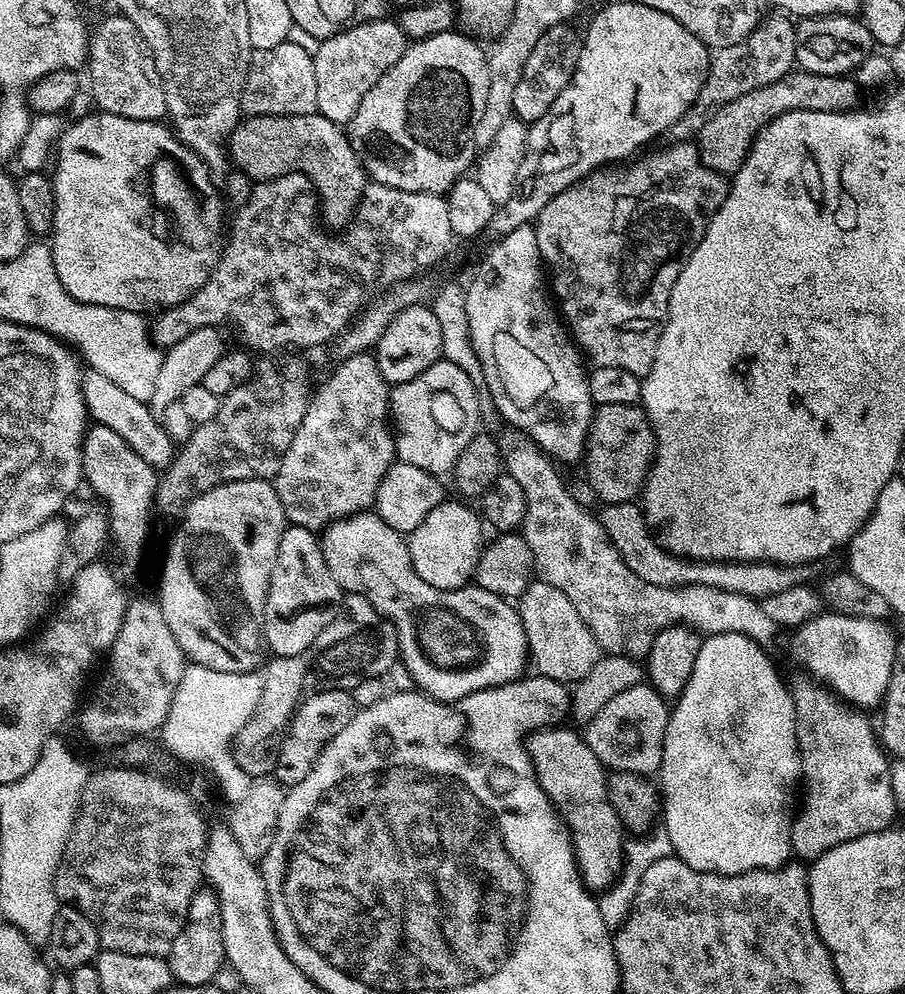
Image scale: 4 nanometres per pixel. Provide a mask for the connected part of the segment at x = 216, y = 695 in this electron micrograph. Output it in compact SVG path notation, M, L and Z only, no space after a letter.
M201 664L185 667L170 702L170 714L158 733L159 739L164 739L165 746L178 759L205 768L220 783L229 805L242 802L242 798L250 794L253 777L247 776L242 766L238 766L232 753L232 741L238 730L246 726L250 714L254 714L254 706L258 706L258 698L262 698L263 681L259 671L230 674L210 670Z

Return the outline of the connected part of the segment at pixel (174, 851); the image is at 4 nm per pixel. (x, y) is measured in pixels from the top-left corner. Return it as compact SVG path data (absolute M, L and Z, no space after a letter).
M123 766L124 768L100 768L89 780L85 779L80 793L80 808L76 811L76 819L72 822L72 833L63 848L64 853L56 871L56 895L65 905L82 910L90 922L98 930L100 947L105 952L121 952L122 954L138 954L139 956L167 957L170 946L174 946L174 938L182 934L182 926L186 922L186 914L190 910L190 898L202 886L204 880L204 847L208 841L209 821L204 821L196 800L184 788L163 780L160 776L148 772L144 766Z

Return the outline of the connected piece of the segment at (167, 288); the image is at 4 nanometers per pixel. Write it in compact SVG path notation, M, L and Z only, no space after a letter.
M92 110L89 116L76 120L68 129L65 127L58 136L58 147L54 152L56 173L51 173L52 193L54 194L54 218L50 233L50 247L54 258L54 270L58 274L58 282L74 298L83 304L110 306L127 312L141 314L155 313L157 310L171 308L189 300L208 280L214 267L214 252L212 256L212 216L208 212L216 212L222 205L222 196L212 185L213 173L205 166L204 160L194 150L178 142L178 137L167 123L155 120L131 120L118 114Z

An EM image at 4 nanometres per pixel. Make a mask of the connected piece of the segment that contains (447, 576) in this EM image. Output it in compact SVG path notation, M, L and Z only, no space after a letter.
M445 498L406 536L412 568L418 578L422 578L422 582L430 582L430 586L438 590L465 587L476 575L480 554L486 543L486 528L481 513L477 509L475 512L474 509L467 508L463 499L455 499Z

